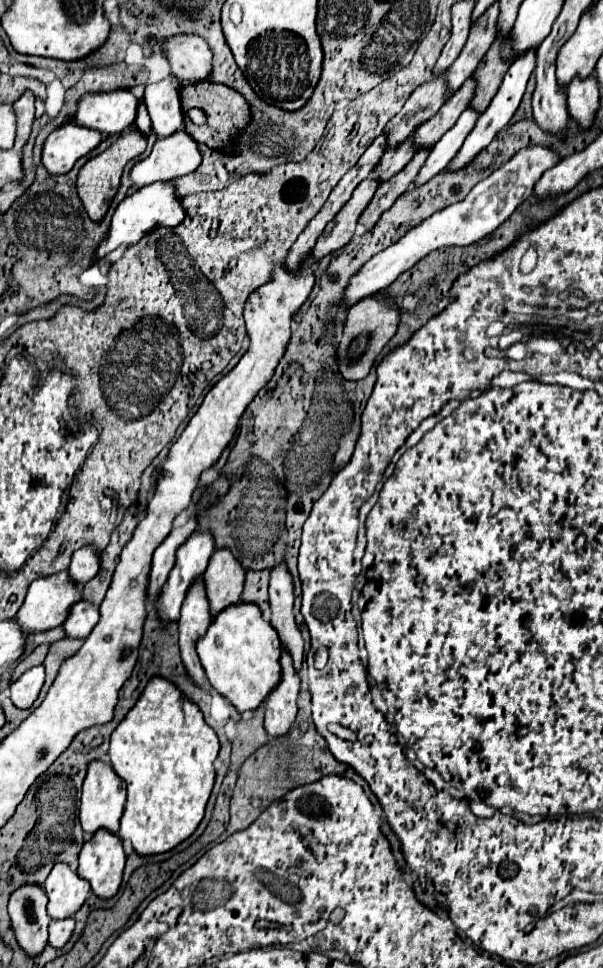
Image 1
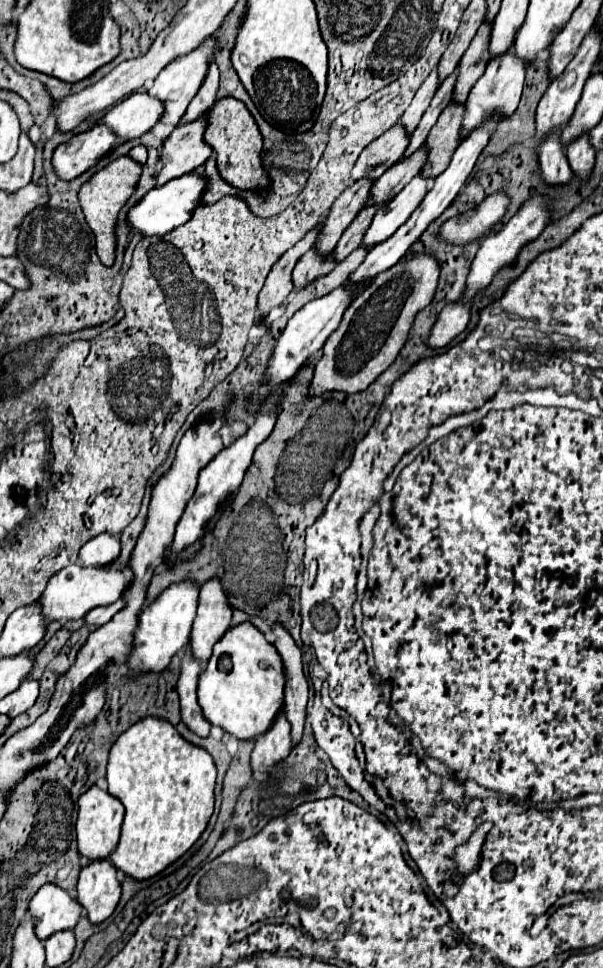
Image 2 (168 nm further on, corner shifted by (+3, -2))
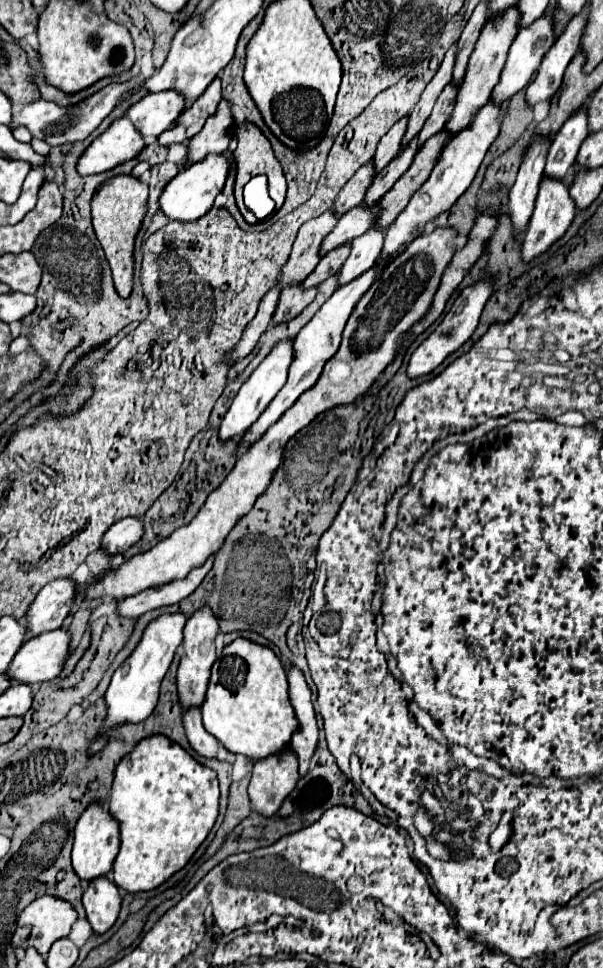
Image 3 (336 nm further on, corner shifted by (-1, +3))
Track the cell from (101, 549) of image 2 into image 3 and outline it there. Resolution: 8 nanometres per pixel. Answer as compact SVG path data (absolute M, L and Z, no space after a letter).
M126 517L122 521L116 521L104 535L106 553L116 555L120 551L126 551L130 545L138 543L142 531L144 531L144 523L138 517Z

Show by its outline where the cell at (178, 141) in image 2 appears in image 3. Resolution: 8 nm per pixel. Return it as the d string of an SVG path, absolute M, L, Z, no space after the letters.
M226 99L220 101L218 111L208 117L202 131L188 141L190 161L202 161L210 153L224 153L232 141L230 129L234 127L234 115Z

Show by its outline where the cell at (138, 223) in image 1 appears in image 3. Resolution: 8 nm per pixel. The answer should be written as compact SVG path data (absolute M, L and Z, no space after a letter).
M208 155L200 163L194 163L180 171L164 189L160 197L160 209L170 217L178 221L196 221L202 215L206 215L214 203L214 197L224 189L226 177L230 171L230 163L224 155Z

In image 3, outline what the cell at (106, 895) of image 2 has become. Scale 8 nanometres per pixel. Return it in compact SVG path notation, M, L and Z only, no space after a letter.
M98 877L88 883L82 903L94 933L102 935L116 923L120 913L120 893L118 887L106 877Z

